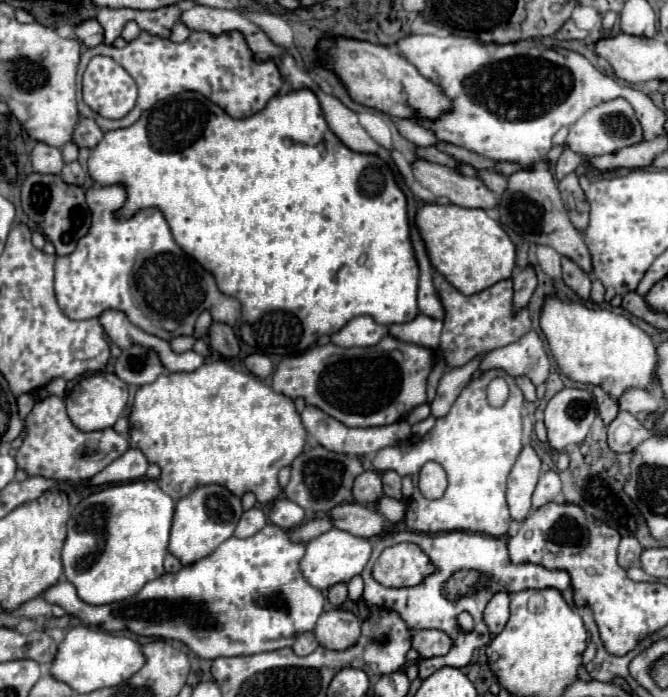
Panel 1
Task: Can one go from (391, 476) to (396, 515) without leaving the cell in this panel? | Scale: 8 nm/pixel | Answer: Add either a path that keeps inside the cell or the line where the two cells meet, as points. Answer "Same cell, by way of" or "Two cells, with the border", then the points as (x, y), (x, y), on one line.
Two cells, with the border (383, 494), (386, 494), (388, 497), (392, 497), (392, 499), (397, 499), (398, 501), (404, 501)

